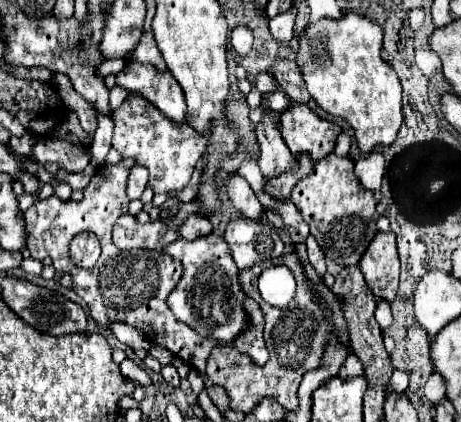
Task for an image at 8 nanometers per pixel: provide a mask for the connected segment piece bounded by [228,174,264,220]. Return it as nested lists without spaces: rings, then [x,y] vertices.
[[[238,174],[228,178],[228,198],[232,200],[232,206],[238,208],[250,220],[262,218],[262,214],[264,214],[262,204],[256,200],[250,184],[244,178],[240,178]]]

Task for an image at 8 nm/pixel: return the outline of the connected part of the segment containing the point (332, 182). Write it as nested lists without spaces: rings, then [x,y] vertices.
[[[330,154],[318,164],[314,164],[312,172],[298,180],[290,202],[294,202],[296,208],[302,212],[306,224],[310,226],[310,234],[320,244],[322,252],[342,266],[358,264],[358,260],[378,232],[374,194],[360,188],[360,182],[354,174],[354,162],[350,158]]]

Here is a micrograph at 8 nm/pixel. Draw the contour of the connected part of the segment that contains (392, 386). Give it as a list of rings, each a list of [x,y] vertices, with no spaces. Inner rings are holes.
[[[395,369],[392,373],[392,376],[389,380],[389,384],[387,384],[386,389],[386,398],[391,394],[391,391],[400,393],[404,392],[409,384],[409,378],[408,375],[398,369]]]

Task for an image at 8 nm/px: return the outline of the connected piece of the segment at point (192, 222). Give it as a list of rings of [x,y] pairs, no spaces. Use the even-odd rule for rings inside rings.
[[[188,216],[184,224],[178,228],[178,236],[184,240],[196,240],[212,232],[212,222],[202,216]]]

